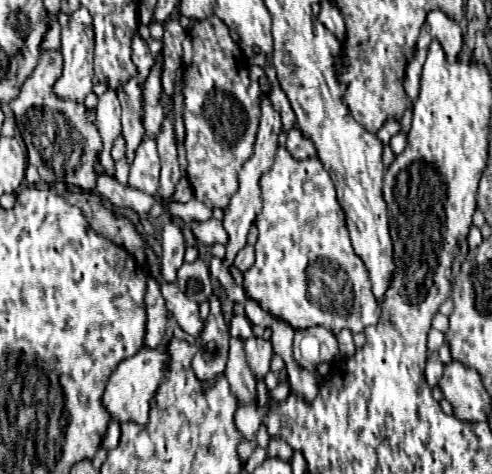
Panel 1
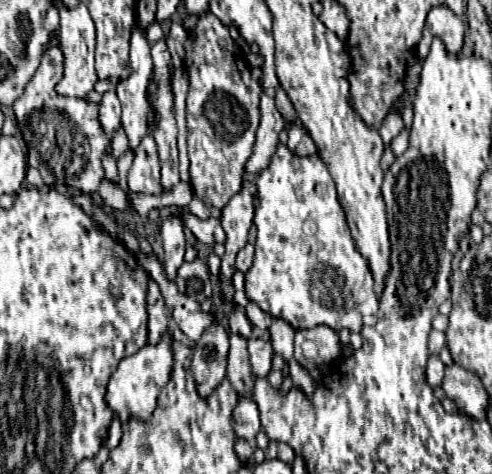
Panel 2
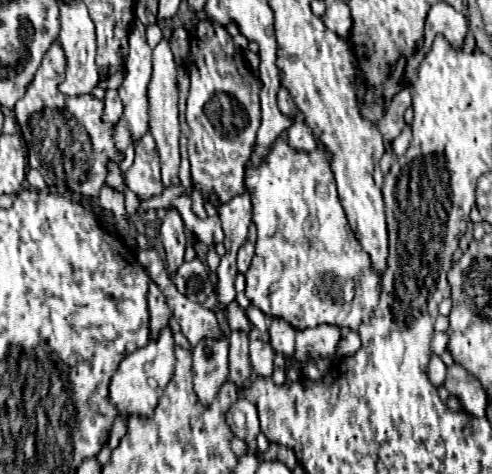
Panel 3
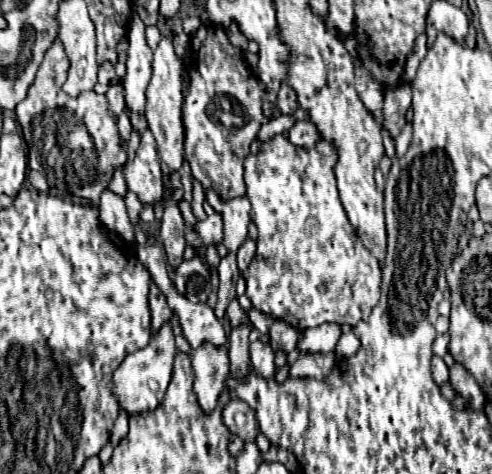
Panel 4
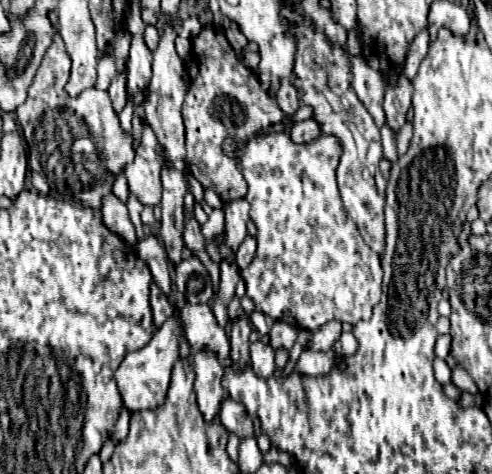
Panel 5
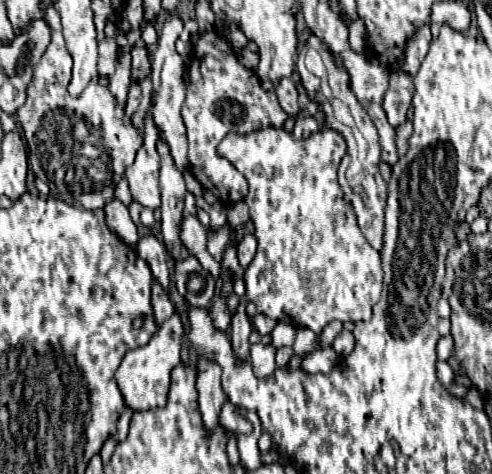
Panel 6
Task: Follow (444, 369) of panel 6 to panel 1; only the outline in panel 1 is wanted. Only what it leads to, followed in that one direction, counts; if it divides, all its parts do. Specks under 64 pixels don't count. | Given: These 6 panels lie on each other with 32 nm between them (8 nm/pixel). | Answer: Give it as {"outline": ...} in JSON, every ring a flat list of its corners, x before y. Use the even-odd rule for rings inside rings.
{"outline":[[430,354,430,356,428,356,424,376,426,376,426,382,428,382,430,386,436,386,436,382,440,380,440,376,442,376,442,362,440,362,440,358,438,358,436,354]]}

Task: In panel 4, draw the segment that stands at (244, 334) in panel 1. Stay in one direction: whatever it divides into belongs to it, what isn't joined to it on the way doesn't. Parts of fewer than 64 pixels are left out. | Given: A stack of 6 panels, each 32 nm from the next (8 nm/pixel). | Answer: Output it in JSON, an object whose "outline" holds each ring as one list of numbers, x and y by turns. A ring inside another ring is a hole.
{"outline":[[236,298,228,304,228,308,226,308,226,316,228,316,232,328,236,328,236,326,240,326,240,324,248,324,248,316,246,316,246,312,240,308,240,304,238,304]]}

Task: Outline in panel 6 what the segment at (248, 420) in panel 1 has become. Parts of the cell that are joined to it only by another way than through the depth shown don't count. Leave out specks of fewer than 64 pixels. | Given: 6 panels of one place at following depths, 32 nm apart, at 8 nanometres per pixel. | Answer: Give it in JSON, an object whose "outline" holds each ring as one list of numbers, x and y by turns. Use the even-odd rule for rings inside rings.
{"outline":[[230,400,222,406,222,412,220,412,220,424,234,432,234,434,250,434,252,432,252,424,240,414,238,406,232,404]]}

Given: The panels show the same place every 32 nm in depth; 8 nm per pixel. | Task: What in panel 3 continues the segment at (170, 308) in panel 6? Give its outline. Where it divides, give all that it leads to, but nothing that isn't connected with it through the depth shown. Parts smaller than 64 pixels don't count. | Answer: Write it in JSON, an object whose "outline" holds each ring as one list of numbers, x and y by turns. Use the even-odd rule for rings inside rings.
{"outline":[[150,282,150,290,148,290,148,312,150,312,150,340,156,340,160,328,168,324,172,310,166,306,164,296,154,282]]}

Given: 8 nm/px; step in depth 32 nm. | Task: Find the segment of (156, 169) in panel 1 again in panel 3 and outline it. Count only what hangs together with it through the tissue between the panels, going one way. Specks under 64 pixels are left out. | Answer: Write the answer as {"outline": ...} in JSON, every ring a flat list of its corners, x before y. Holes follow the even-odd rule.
{"outline":[[144,134,136,144,136,158,124,176,126,186,138,198,152,198,164,192,160,182,160,162,156,152,156,142,150,134]]}

